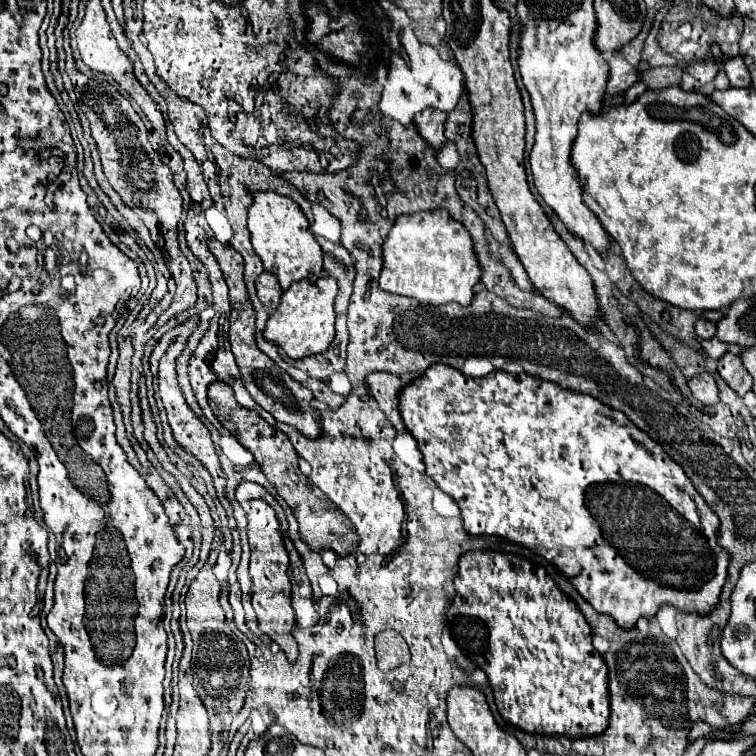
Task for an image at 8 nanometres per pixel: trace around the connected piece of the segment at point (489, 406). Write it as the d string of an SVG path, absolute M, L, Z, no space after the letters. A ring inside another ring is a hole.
M441 363L431 365L421 377L413 379L409 385L405 385L405 389L401 389L399 413L407 431L415 437L419 451L423 453L425 475L433 479L435 485L459 505L463 527L467 533L499 535L503 539L509 539L511 543L519 543L543 555L569 577L573 587L593 605L595 611L613 617L621 627L635 625L639 617L653 617L661 603L673 603L681 611L687 611L687 607L695 607L695 611L711 611L711 607L715 607L715 603L719 601L729 563L727 553L715 541L719 521L715 519L707 503L703 503L703 499L697 495L683 469L675 461L671 461L667 453L657 447L653 439L649 439L649 435L643 435L643 431L639 431L623 413L599 403L597 399L591 399L589 395L575 395L573 391L561 389L555 383L531 377L527 373L519 373L513 377L505 371L493 371L487 377L473 379Z

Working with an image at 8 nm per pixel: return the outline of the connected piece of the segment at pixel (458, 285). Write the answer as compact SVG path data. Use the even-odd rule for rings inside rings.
M443 209L399 215L381 245L381 255L383 267L379 287L387 293L405 295L421 303L443 305L455 301L459 305L469 305L473 287L481 277L471 235Z

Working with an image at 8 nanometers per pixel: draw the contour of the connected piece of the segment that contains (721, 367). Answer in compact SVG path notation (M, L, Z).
M733 351L725 353L725 355L719 359L717 373L725 379L725 383L727 383L739 397L745 397L745 393L751 391L753 379L751 379L751 375L747 373L747 369L743 367L741 355L737 355L737 353L733 353Z

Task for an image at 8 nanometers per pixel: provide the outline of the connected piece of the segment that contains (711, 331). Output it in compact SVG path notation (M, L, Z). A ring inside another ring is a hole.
M699 319L695 323L695 333L697 333L699 339L709 339L709 337L715 335L715 323L711 323L707 319Z

